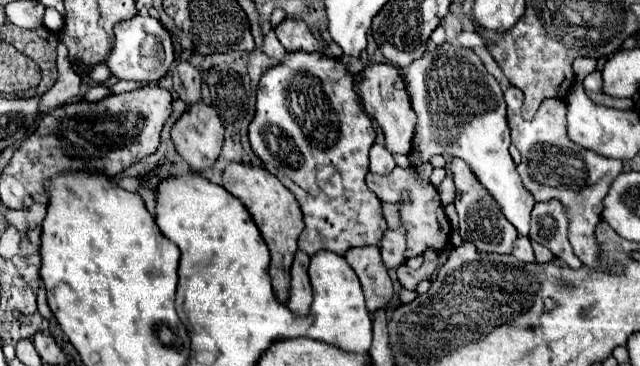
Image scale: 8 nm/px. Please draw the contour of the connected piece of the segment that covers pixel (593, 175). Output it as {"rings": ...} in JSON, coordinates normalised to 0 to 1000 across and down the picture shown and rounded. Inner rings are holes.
{"rings":[[[794,235],[794,246],[788,251],[788,268],[791,268],[791,284],[794,284],[794,344],[800,355],[800,393],[813,410],[813,426],[816,426],[816,443],[809,448],[809,475],[816,486],[816,503],[831,525],[831,536],[841,546],[841,552],[853,552],[853,546],[875,546],[881,574],[884,574],[884,590],[891,601],[888,612],[888,656],[894,667],[894,683],[897,694],[906,705],[909,721],[916,727],[931,727],[934,716],[934,667],[928,656],[928,623],[938,601],[938,579],[941,579],[941,546],[956,503],[956,492],[972,470],[972,443],[969,437],[959,437],[959,432],[947,432],[947,426],[938,426],[925,410],[916,410],[903,393],[897,393],[888,366],[884,366],[884,279],[875,273],[875,268],[856,268],[847,279],[844,301],[838,306],[834,328],[819,328],[816,311],[813,311],[813,290],[816,290],[816,246],[803,240],[803,235]]]}

